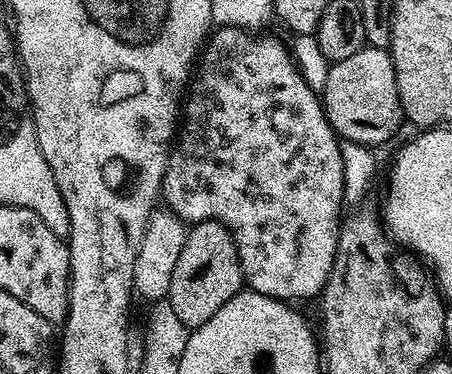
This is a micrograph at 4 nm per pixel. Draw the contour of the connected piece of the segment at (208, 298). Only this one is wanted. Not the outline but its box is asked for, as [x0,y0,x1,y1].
[167,220,243,330]

